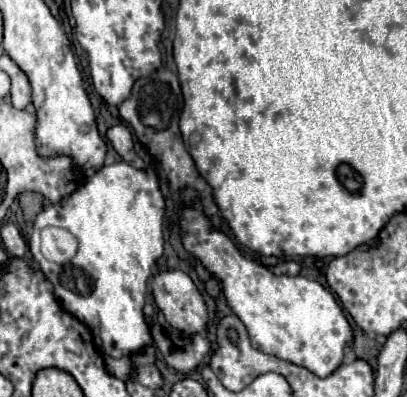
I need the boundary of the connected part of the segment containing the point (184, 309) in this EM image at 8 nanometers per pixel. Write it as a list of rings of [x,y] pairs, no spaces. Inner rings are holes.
[[[160,271],[152,277],[152,295],[166,321],[186,333],[206,329],[208,309],[194,287],[192,279],[182,271]]]

